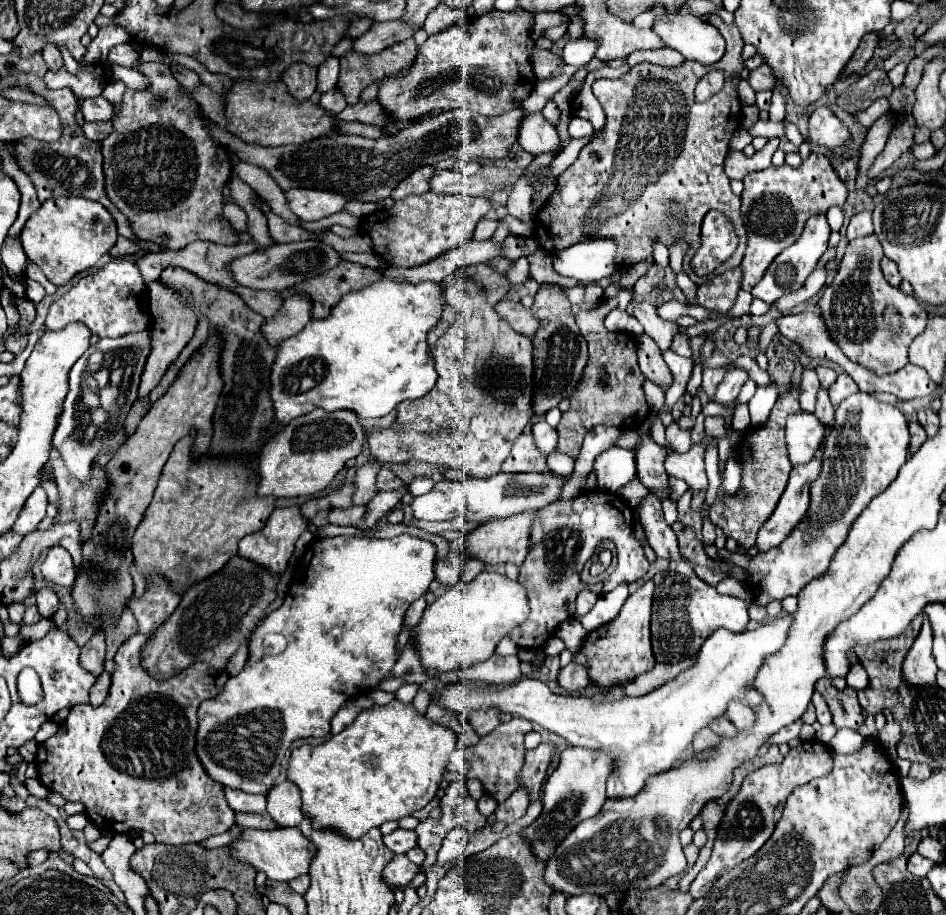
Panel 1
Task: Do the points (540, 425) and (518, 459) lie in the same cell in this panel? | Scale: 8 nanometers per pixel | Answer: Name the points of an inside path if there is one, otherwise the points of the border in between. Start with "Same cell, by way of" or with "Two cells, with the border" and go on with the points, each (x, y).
Two cells, with the border (531, 433), (533, 435), (534, 443), (536, 444), (537, 450), (539, 450), (541, 454), (544, 454), (547, 457)

